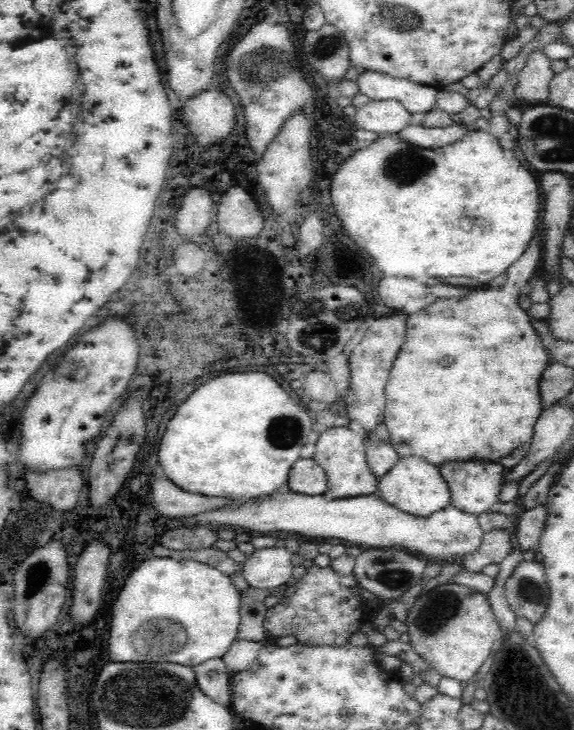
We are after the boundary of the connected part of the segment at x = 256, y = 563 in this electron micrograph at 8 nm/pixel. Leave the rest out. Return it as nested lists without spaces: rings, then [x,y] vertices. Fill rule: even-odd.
[[[285,548],[256,549],[246,557],[241,568],[243,576],[252,588],[283,589],[294,570],[290,557],[291,553]]]

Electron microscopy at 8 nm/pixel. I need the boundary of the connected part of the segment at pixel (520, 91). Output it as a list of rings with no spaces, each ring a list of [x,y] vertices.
[[[542,50],[530,53],[516,78],[514,102],[532,105],[547,104],[547,84],[555,75],[550,69],[551,60]]]

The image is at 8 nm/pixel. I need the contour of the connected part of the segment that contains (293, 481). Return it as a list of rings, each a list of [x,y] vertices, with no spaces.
[[[299,458],[290,467],[287,484],[290,491],[307,495],[323,495],[327,491],[325,470],[313,458]]]

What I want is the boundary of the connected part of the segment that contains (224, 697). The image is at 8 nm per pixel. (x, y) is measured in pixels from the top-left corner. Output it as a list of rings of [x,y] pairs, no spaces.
[[[211,658],[192,667],[198,687],[210,700],[230,706],[232,700],[231,674],[223,658]]]

